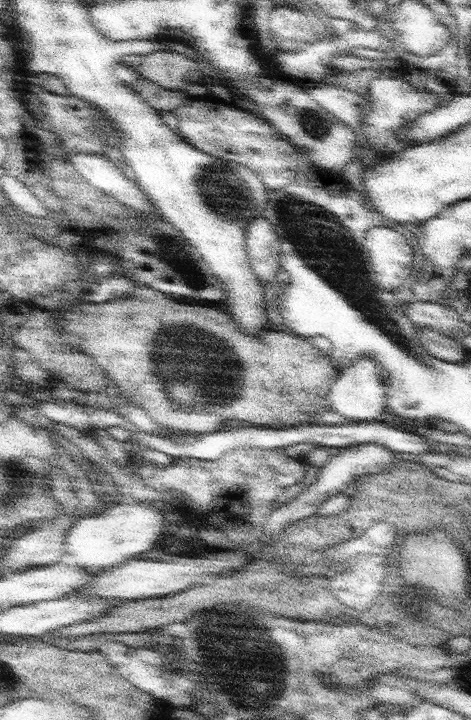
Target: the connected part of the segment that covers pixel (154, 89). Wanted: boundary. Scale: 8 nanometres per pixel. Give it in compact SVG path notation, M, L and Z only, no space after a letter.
M144 77L127 83L127 85L139 92L140 97L159 112L173 111L190 100L185 90L170 90Z

